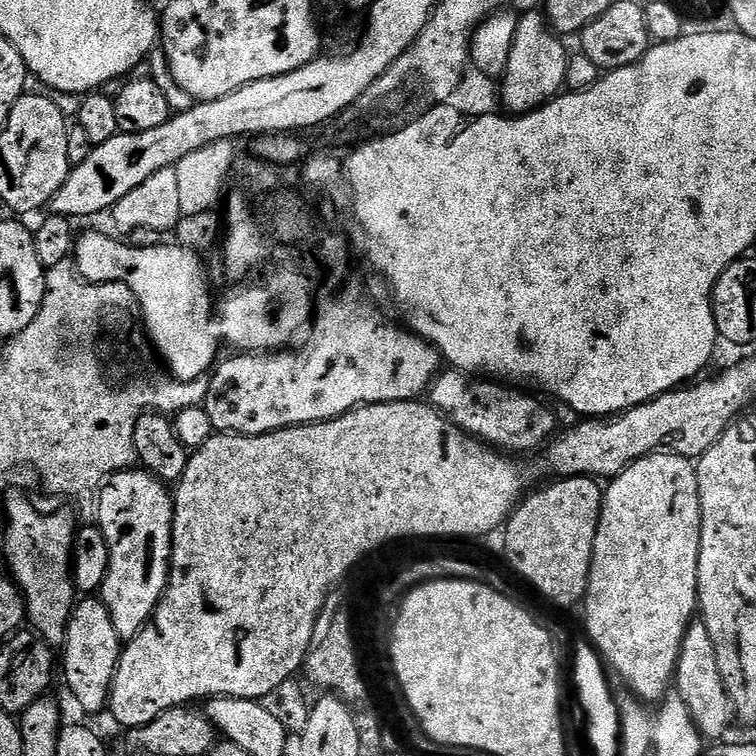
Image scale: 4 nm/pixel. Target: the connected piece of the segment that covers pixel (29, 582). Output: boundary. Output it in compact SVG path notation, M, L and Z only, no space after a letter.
M20 492L5 494L4 512L8 515L8 525L4 528L4 560L12 571L10 578L24 595L27 623L46 643L63 645L68 619L78 603L72 581L72 543L76 541L77 521L68 516L43 516Z

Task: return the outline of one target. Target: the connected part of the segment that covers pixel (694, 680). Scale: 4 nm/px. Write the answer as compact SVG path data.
M693 619L686 630L686 638L682 640L682 650L678 656L678 666L674 677L675 695L686 702L690 714L705 741L725 739L728 727L734 721L732 699L728 697L726 686L722 682L722 674L718 674L718 654L714 650L714 642L710 638L710 630L703 619Z

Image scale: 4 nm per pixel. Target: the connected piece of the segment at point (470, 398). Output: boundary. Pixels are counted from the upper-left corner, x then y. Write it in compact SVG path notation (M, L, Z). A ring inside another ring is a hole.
M455 370L441 371L432 381L430 389L432 407L449 422L469 436L505 454L536 452L540 447L541 451L557 435L555 414L542 401L535 400L532 396L535 395Z

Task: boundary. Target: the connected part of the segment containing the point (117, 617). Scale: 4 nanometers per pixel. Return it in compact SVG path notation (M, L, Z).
M143 470L117 472L100 489L100 515L98 527L104 532L110 546L110 566L104 579L102 599L106 610L110 610L110 622L118 630L121 641L133 640L144 628L149 627L164 587L168 585L168 573L172 566L172 509L173 497L169 489L155 476Z

